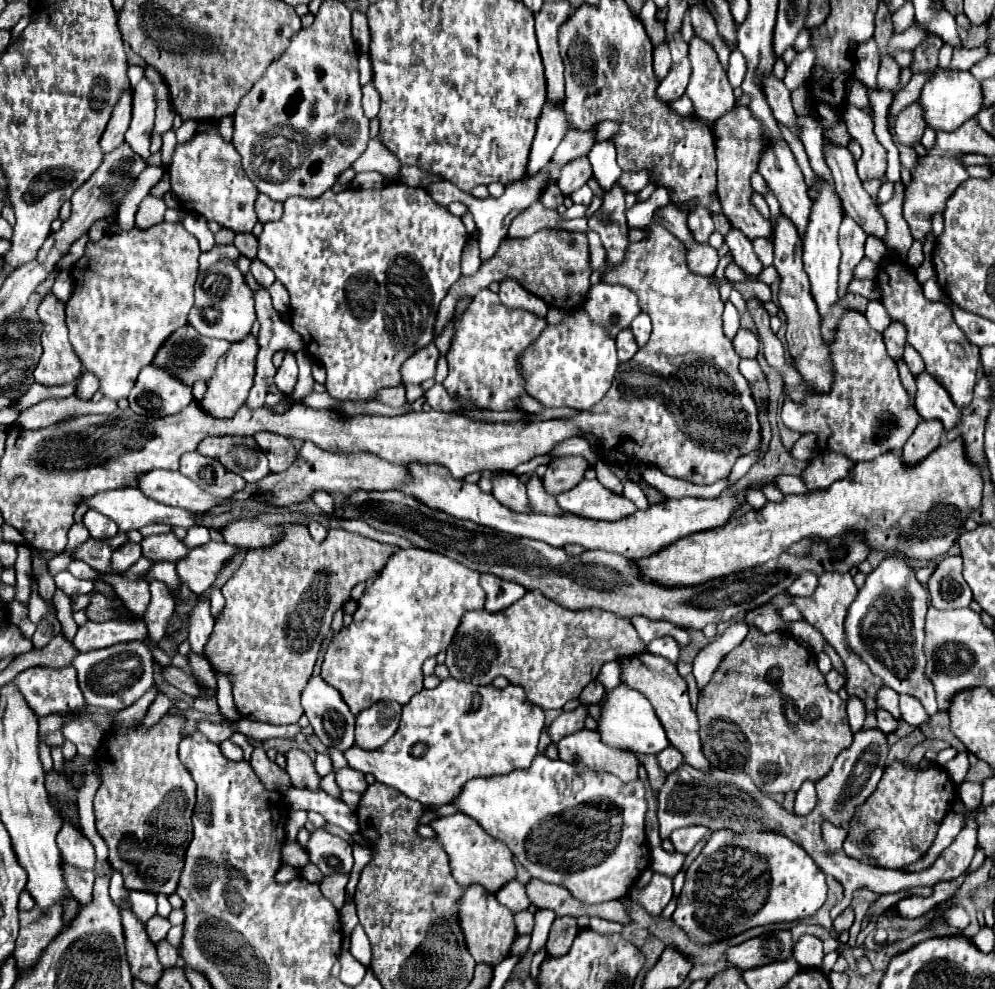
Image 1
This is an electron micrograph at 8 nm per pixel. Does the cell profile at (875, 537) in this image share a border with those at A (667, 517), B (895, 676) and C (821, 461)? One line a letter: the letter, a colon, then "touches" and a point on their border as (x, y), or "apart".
A: touches (682, 537)
B: touches (897, 553)
C: touches (834, 480)

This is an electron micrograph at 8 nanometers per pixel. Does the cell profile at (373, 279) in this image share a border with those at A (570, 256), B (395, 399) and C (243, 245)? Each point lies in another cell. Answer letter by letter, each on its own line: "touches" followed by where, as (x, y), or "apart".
A: touches (439, 305)
B: touches (386, 388)
C: touches (257, 248)

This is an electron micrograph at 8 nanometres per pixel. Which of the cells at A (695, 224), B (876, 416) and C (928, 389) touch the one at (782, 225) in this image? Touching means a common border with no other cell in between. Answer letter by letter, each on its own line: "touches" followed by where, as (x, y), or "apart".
A: apart
B: touches (833, 375)
C: apart

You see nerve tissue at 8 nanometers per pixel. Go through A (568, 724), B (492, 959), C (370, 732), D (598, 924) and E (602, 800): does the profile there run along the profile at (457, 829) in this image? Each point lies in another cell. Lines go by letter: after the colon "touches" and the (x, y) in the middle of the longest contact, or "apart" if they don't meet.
A: apart
B: touches (482, 887)
C: apart
D: apart
E: touches (488, 833)

